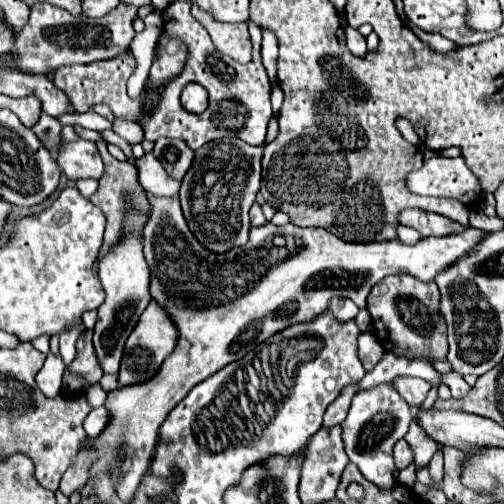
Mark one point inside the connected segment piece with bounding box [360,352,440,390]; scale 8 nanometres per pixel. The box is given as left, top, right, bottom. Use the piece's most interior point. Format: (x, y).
(390, 366)

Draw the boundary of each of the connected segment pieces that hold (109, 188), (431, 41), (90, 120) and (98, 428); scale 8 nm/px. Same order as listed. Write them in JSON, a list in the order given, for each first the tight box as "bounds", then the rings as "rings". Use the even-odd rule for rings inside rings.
[{"bounds":[90,140,151,258],"rings":[[[98,140],[96,142],[96,146],[98,146],[98,152],[100,152],[100,156],[102,156],[102,160],[104,160],[104,176],[100,178],[100,186],[98,186],[98,190],[90,196],[90,202],[94,204],[94,206],[98,206],[102,212],[104,212],[104,216],[106,216],[106,234],[104,234],[104,246],[102,246],[102,252],[100,252],[100,258],[112,248],[112,244],[116,244],[118,242],[118,238],[120,238],[120,234],[122,234],[122,222],[124,222],[124,198],[128,196],[128,200],[132,200],[132,203],[138,210],[142,210],[144,214],[150,216],[151,208],[148,199],[146,198],[145,190],[138,184],[138,175],[134,166],[132,166],[127,161],[118,161],[114,158],[108,150],[106,150],[106,142],[102,142],[102,140]]]},{"bounds":[412,26,456,54],"rings":[[[416,26],[412,27],[412,31],[420,38],[420,40],[422,40],[422,42],[426,42],[434,52],[448,54],[450,50],[456,48],[456,44],[454,44],[452,40],[448,40],[448,38],[444,38],[444,36],[440,36],[440,34],[422,32],[422,30]]]},{"bounds":[58,110,112,132],"rings":[[[92,110],[86,112],[86,114],[72,114],[72,116],[70,114],[64,114],[64,116],[58,116],[58,120],[62,122],[62,125],[80,125],[88,128],[88,130],[98,130],[98,132],[112,126],[106,118],[98,116]]]},{"bounds":[84,406,110,438],"rings":[[[104,406],[92,408],[92,412],[84,420],[84,430],[88,432],[90,438],[96,438],[100,436],[100,432],[104,432],[104,428],[108,426],[108,420],[110,420],[110,412]]]}]

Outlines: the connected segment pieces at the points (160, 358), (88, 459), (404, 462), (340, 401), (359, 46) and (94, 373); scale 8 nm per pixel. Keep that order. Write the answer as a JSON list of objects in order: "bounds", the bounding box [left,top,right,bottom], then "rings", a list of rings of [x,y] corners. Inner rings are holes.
[{"bounds":[120,300,176,386],"rings":[[[152,300],[144,314],[140,316],[140,322],[132,330],[130,338],[126,340],[124,358],[120,364],[120,386],[130,384],[142,384],[148,382],[150,376],[154,376],[160,370],[160,364],[166,360],[168,354],[172,354],[172,348],[176,346],[176,328],[172,320],[168,320],[168,314]]]},{"bounds":[60,448,96,496],"rings":[[[82,448],[74,458],[68,470],[62,476],[60,490],[70,496],[74,490],[80,490],[88,480],[88,468],[92,468],[92,460],[96,460],[96,452],[92,448]]]},{"bounds":[394,438,414,470],"rings":[[[402,438],[402,440],[398,440],[396,446],[394,446],[394,462],[396,462],[396,466],[402,470],[402,468],[410,466],[410,460],[414,460],[414,454],[412,454],[408,442]]]},{"bounds":[324,384,360,428],"rings":[[[350,384],[348,388],[344,388],[342,396],[336,398],[336,400],[328,406],[328,410],[326,410],[326,414],[324,414],[324,428],[332,428],[332,426],[344,422],[344,418],[346,418],[346,414],[348,414],[348,408],[350,408],[350,400],[352,400],[352,396],[356,396],[358,390],[360,390],[360,388],[356,388],[356,384]]]},{"bounds":[344,25,368,56],"rings":[[[347,25],[344,28],[346,35],[346,45],[350,48],[350,52],[354,54],[354,56],[364,56],[364,52],[368,50],[366,48],[366,38],[356,30],[356,28],[352,28],[352,26]]]},{"bounds":[68,330,104,384],"rings":[[[84,330],[78,338],[78,344],[76,344],[76,358],[74,362],[68,366],[70,372],[74,374],[82,374],[86,378],[86,382],[90,384],[96,384],[104,370],[100,368],[100,362],[96,362],[96,352],[94,352],[94,346],[92,346],[92,330]]]}]

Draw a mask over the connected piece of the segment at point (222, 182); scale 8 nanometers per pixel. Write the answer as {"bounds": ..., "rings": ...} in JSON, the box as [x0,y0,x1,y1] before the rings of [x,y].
{"bounds":[180,138,262,254],"rings":[[[224,138],[204,144],[194,152],[192,168],[182,178],[180,202],[188,228],[210,252],[224,254],[248,242],[248,210],[260,188],[262,148],[248,146],[240,138]]]}

